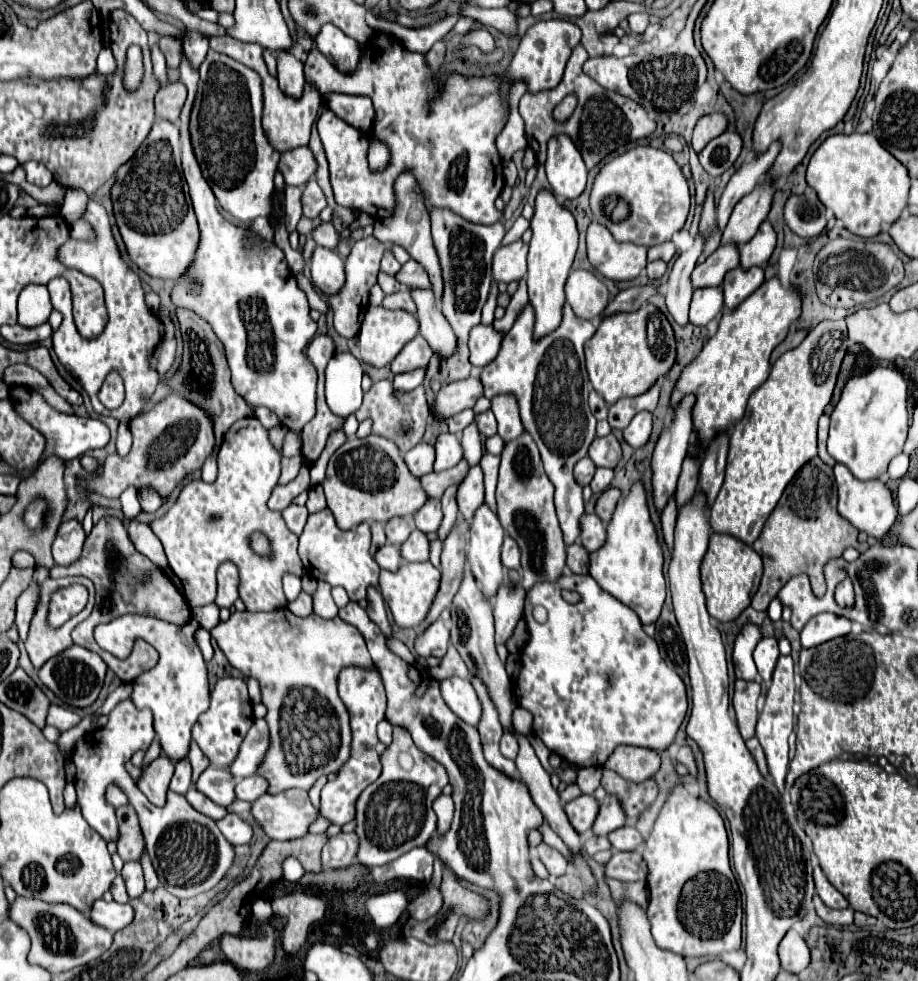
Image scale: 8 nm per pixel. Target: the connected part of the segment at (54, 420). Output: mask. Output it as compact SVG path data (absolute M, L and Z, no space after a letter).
M12 387L10 389L10 399L16 405L16 409L20 411L20 415L32 423L32 427L36 427L38 431L42 431L46 435L46 451L44 451L44 459L50 455L56 455L64 461L76 459L80 455L84 455L86 451L92 449L102 449L108 445L110 441L110 429L106 427L104 421L100 419L90 419L90 417L78 417L78 415L66 415L66 413L58 413L52 407L48 407L48 403L44 403L44 399L40 399L40 395L36 395L36 391L28 389L28 387Z

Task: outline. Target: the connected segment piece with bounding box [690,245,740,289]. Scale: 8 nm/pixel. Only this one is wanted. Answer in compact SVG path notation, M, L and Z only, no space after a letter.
M718 247L702 265L696 265L690 281L694 289L700 287L720 287L724 281L724 275L740 265L738 247Z

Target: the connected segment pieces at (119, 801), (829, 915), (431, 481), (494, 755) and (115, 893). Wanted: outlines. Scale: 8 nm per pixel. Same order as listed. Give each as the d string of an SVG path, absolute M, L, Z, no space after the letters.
M108 787L106 799L108 799L108 803L112 806L123 806L128 804L128 797L126 797L120 789L116 789L116 787Z
M816 895L814 897L814 905L816 905L816 913L818 917L828 923L828 925L852 925L854 922L854 910L846 908L843 910L830 909L830 907L824 907L824 903L820 901L820 897Z
M462 459L456 467L442 471L442 473L428 473L428 475L420 477L420 481L430 497L440 500L445 489L450 485L459 484L466 473L468 473L468 463Z
M472 677L472 685L474 685L476 695L478 695L480 703L482 703L482 719L478 723L478 731L480 731L480 737L482 737L482 747L484 747L486 761L494 769L498 769L504 775L508 775L510 779L520 779L520 773L516 769L516 763L512 759L506 759L500 753L499 745L504 730L500 721L498 721L498 709L496 709L496 705L490 699L490 693L488 693L486 683L480 677Z
M118 875L114 881L112 881L112 897L116 903L128 903L128 893L126 893L126 887L124 887L124 879Z

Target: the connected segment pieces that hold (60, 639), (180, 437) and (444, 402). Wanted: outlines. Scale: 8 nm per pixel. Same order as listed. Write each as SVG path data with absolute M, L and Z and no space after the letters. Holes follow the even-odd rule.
M66 577L66 579L46 579L42 585L40 585L40 601L38 601L38 607L36 607L36 613L30 621L30 633L28 633L28 639L26 639L26 651L30 655L30 661L36 669L40 669L48 659L60 655L62 651L70 649L74 645L70 633L72 629L82 623L94 609L94 585L88 577ZM70 583L82 583L84 587L88 587L90 591L90 599L88 599L88 605L78 613L74 615L70 621L66 621L60 629L52 631L48 625L46 625L46 609L48 609L48 599L52 595L52 591L64 587L64 585L70 585Z
M180 395L166 397L152 411L142 413L142 415L138 415L130 421L130 431L132 431L132 437L134 437L134 445L132 445L130 453L126 457L108 456L104 465L102 465L102 473L96 475L92 481L88 481L86 489L92 489L92 491L96 491L96 493L100 493L108 499L120 497L120 493L128 485L134 485L136 489L140 489L144 485L152 485L162 495L170 493L188 473L200 469L204 459L212 453L212 449L214 449L214 427L212 425L214 425L214 421L212 421L210 413L204 411L202 407L196 407L188 399L182 399Z
M472 375L464 381L456 381L456 383L442 387L432 405L434 421L442 423L460 411L474 407L478 397L482 397L482 383L478 375Z

